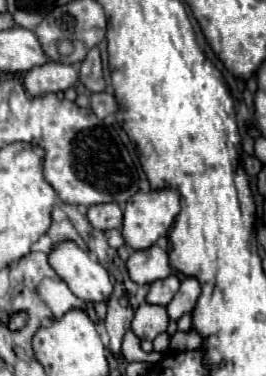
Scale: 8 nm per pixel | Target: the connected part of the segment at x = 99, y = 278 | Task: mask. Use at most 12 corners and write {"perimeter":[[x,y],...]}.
{"perimeter":[[73,241],[49,263],[79,299],[109,301],[107,269]]}

